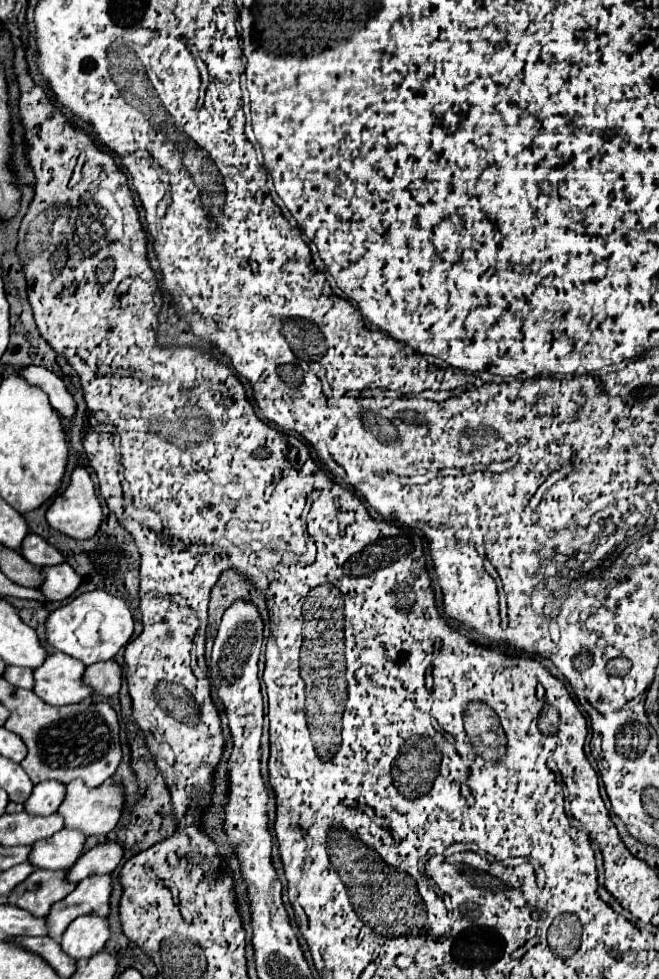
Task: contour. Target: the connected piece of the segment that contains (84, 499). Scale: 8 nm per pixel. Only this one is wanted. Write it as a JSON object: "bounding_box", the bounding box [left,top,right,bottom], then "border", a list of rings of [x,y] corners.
{"bounding_box":[46,467,104,539],"border":[[[84,467],[74,469],[74,473],[70,477],[70,485],[66,487],[66,493],[62,493],[54,499],[54,503],[50,505],[50,509],[46,513],[46,519],[52,529],[56,529],[72,539],[92,539],[98,533],[102,519],[104,519],[104,513],[102,513],[102,505],[96,497],[92,477]]]}

